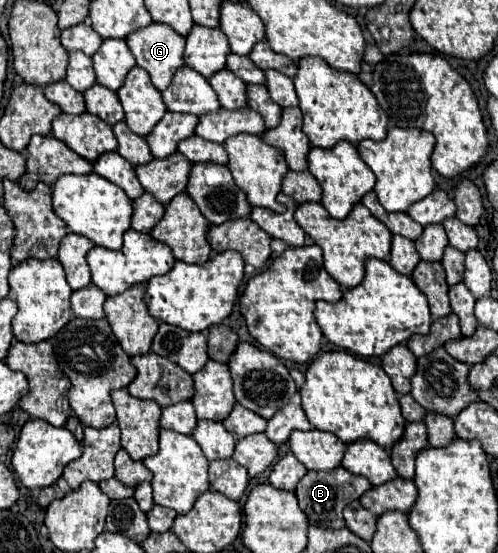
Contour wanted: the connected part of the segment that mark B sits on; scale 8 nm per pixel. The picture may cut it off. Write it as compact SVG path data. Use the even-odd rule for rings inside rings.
M337 467L337 469L331 469L331 471L325 471L325 473L313 473L313 471L307 471L307 475L299 481L297 489L295 489L295 495L299 499L299 505L303 509L303 513L307 515L307 519L315 525L321 525L321 527L331 527L331 529L341 529L345 525L343 521L343 509L359 499L367 489L371 489L371 483L367 481L367 477L361 477L361 475L353 475L349 473L345 467Z

